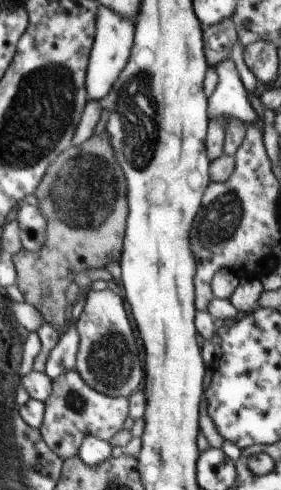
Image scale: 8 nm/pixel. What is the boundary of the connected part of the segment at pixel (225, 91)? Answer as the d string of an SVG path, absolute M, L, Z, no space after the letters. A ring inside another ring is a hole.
M224 60L218 66L214 66L218 72L218 84L216 90L210 96L210 120L216 118L238 118L240 122L246 122L248 126L254 126L258 122L256 108L248 100L248 92L238 80L236 68L232 60Z

